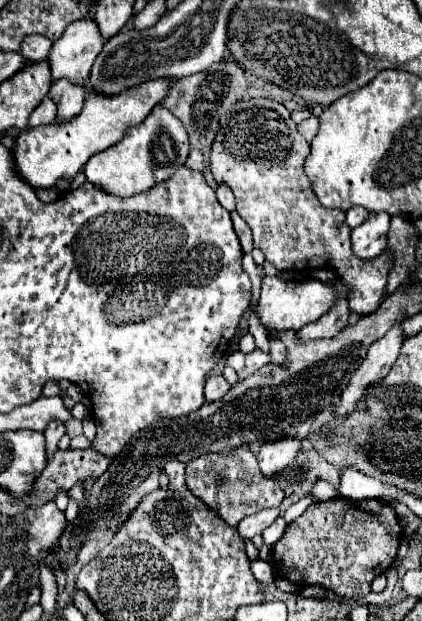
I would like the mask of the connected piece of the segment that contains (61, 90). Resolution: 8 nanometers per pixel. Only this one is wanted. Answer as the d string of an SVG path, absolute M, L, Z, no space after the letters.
M59 78L59 82L53 82L49 98L53 98L57 104L57 120L71 120L81 112L85 92L81 86L67 82L67 78Z

